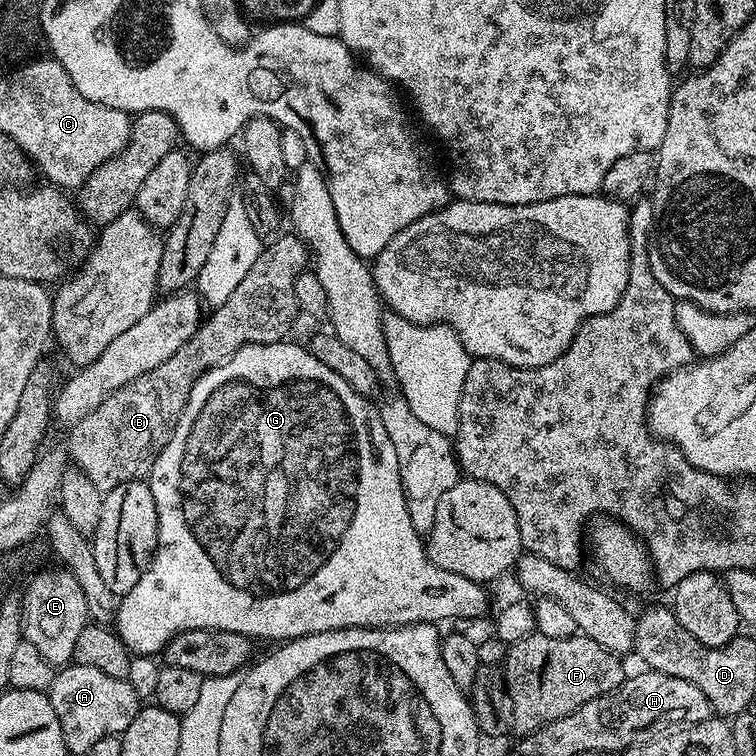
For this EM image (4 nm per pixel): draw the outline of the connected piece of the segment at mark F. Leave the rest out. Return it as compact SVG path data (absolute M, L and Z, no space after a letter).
M535 631L531 636L522 638L517 644L509 647L508 655L502 663L504 684L508 688L508 698L512 703L512 732L516 734L537 732L550 722L558 722L558 718L566 718L566 714L574 714L574 710L586 706L586 702L614 691L626 679L624 662L621 657L598 646L598 642L583 634L559 640L546 638Z

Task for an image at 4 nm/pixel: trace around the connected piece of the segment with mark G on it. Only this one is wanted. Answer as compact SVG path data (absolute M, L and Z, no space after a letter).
M287 339L279 340L273 344L244 344L229 360L214 366L209 372L203 372L194 382L190 390L190 398L170 434L170 442L158 454L150 473L150 487L154 494L154 506L158 510L158 542L156 552L152 555L152 563L147 570L138 578L138 586L130 590L126 595L119 597L114 615L114 631L125 644L129 652L138 656L156 656L163 653L164 648L178 634L186 630L195 628L217 628L218 630L230 630L249 638L256 636L284 636L285 641L296 640L299 636L309 636L319 632L329 632L339 628L401 628L404 624L434 624L439 625L440 620L472 620L475 616L480 616L488 608L488 588L476 583L470 578L462 578L462 574L450 574L438 566L428 556L428 550L421 533L414 530L414 522L410 522L410 514L406 510L404 491L402 490L402 478L398 470L398 454L394 454L394 442L390 442L390 434L386 434L386 426L382 422L377 405L360 393L356 393L350 382L342 378L341 374L336 374L334 370L308 351L303 343L288 344Z

